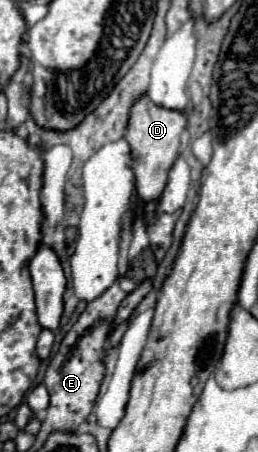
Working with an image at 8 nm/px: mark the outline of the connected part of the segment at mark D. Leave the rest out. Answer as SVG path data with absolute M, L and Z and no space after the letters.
M140 95L136 103L130 107L130 121L126 131L126 141L132 147L132 169L136 175L136 191L142 201L158 199L166 187L168 171L178 157L180 151L180 135L188 123L184 111L166 109L148 99L148 95Z

